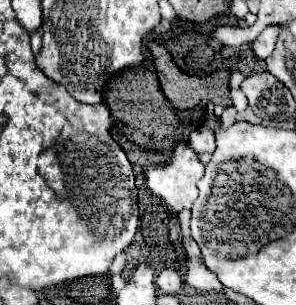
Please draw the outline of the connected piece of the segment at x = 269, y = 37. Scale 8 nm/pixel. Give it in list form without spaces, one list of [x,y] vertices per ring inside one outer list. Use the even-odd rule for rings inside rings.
[[[272,24],[268,28],[264,28],[264,32],[252,42],[252,50],[258,58],[268,58],[272,52],[274,52],[274,46],[276,46],[276,34],[280,32],[280,26]]]

